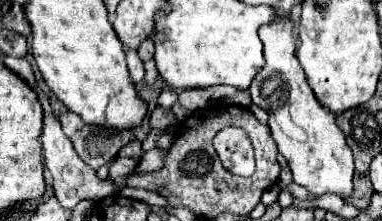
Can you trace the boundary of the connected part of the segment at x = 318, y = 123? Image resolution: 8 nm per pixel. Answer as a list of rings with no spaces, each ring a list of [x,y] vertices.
[[[279,18],[275,24],[259,28],[259,38],[265,46],[265,68],[255,76],[249,92],[253,104],[267,110],[271,138],[277,144],[279,154],[285,156],[293,182],[307,188],[313,196],[327,192],[341,198],[353,192],[353,152],[345,142],[343,132],[335,124],[335,116],[323,110],[311,92],[305,72],[295,58],[295,42],[291,38],[293,24],[289,18]]]

